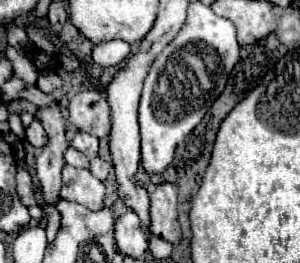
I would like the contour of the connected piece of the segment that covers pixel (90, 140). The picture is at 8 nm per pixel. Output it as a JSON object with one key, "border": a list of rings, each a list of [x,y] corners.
{"border":[[[76,133],[76,137],[72,139],[72,147],[92,159],[98,155],[98,137],[88,135],[88,133]]]}

